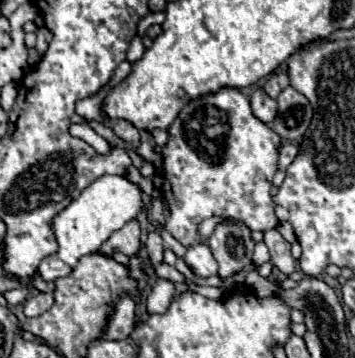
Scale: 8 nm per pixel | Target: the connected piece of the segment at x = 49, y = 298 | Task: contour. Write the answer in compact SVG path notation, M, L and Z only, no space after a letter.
M48 282L48 291L45 293L40 292L38 295L26 300L23 305L23 312L27 317L36 317L42 312L49 310L54 303L54 282Z

